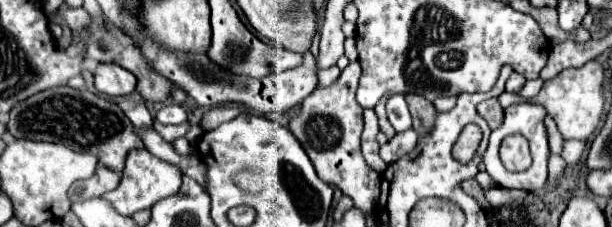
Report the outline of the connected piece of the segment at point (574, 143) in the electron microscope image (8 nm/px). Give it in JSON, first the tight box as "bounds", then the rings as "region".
{"bounds":[562,140,586,164],"region":[[[566,140],[564,142],[564,152],[562,158],[566,160],[566,164],[578,164],[580,156],[586,148],[586,142],[578,142],[578,140]]]}

